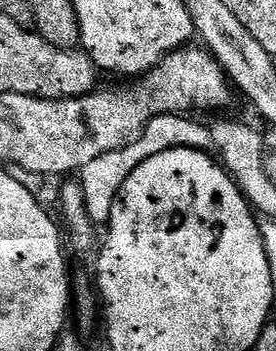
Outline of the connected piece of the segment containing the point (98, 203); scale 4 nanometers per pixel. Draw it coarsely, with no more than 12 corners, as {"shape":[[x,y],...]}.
{"shape":[[158,114],[139,138],[82,169],[91,222],[109,223],[124,180],[177,146],[211,149],[193,117]]}

